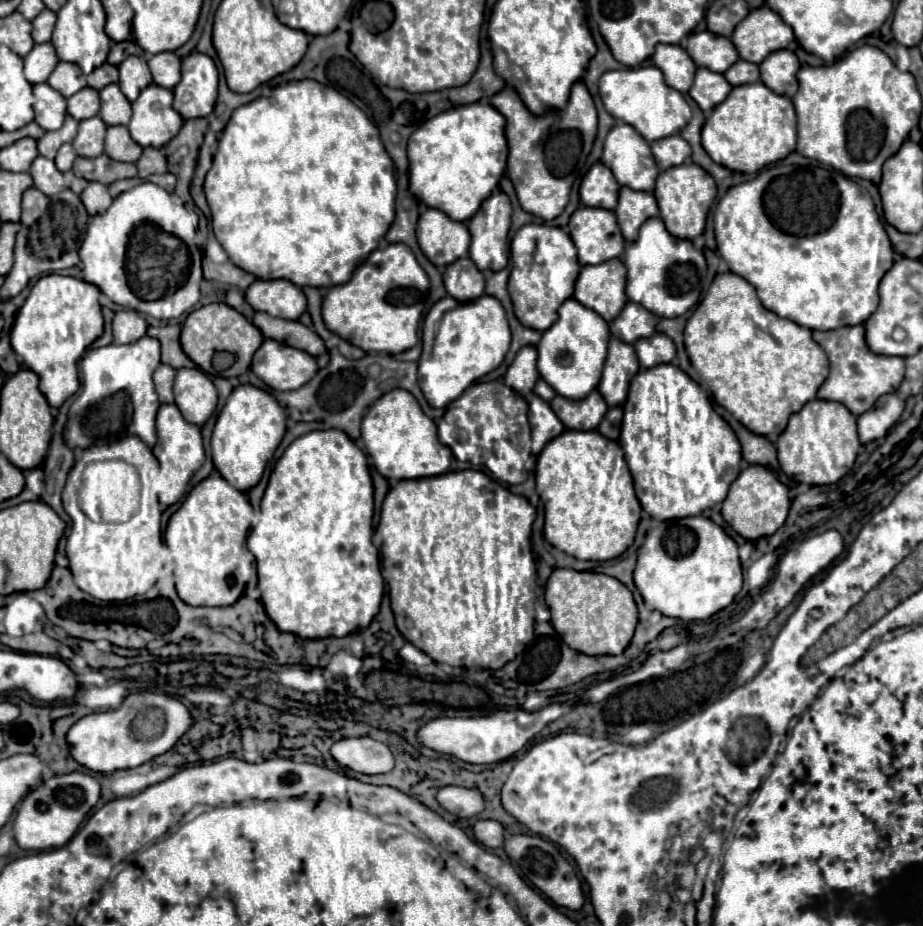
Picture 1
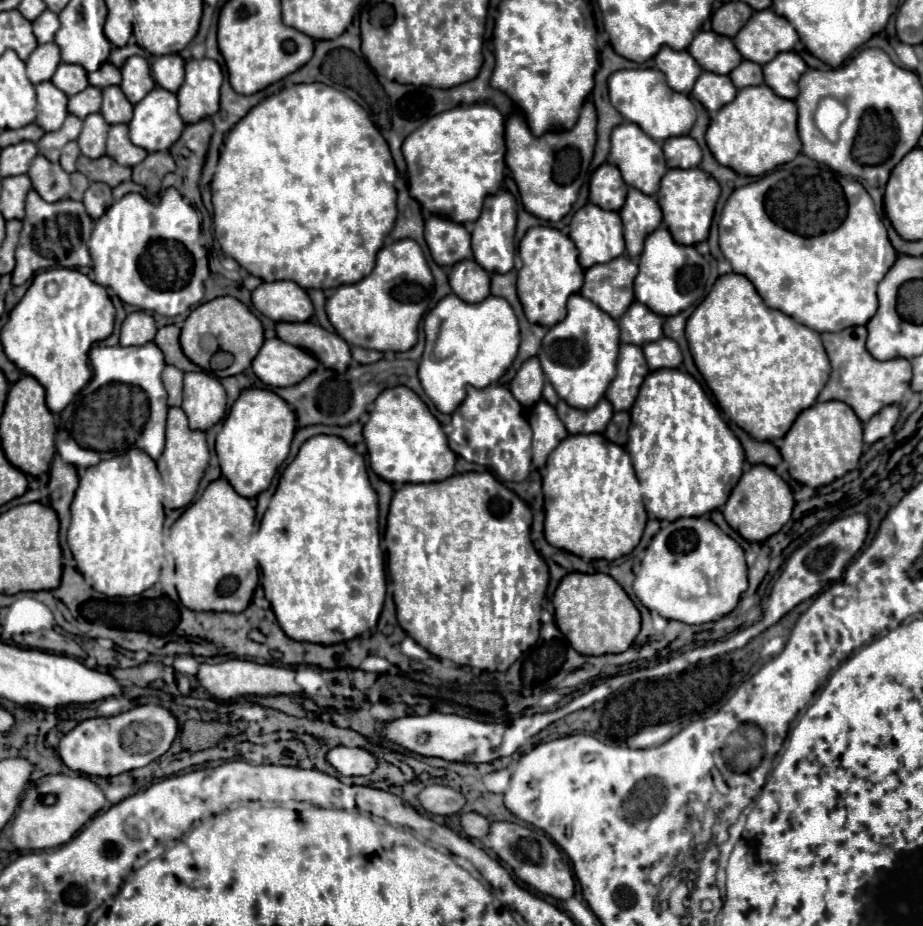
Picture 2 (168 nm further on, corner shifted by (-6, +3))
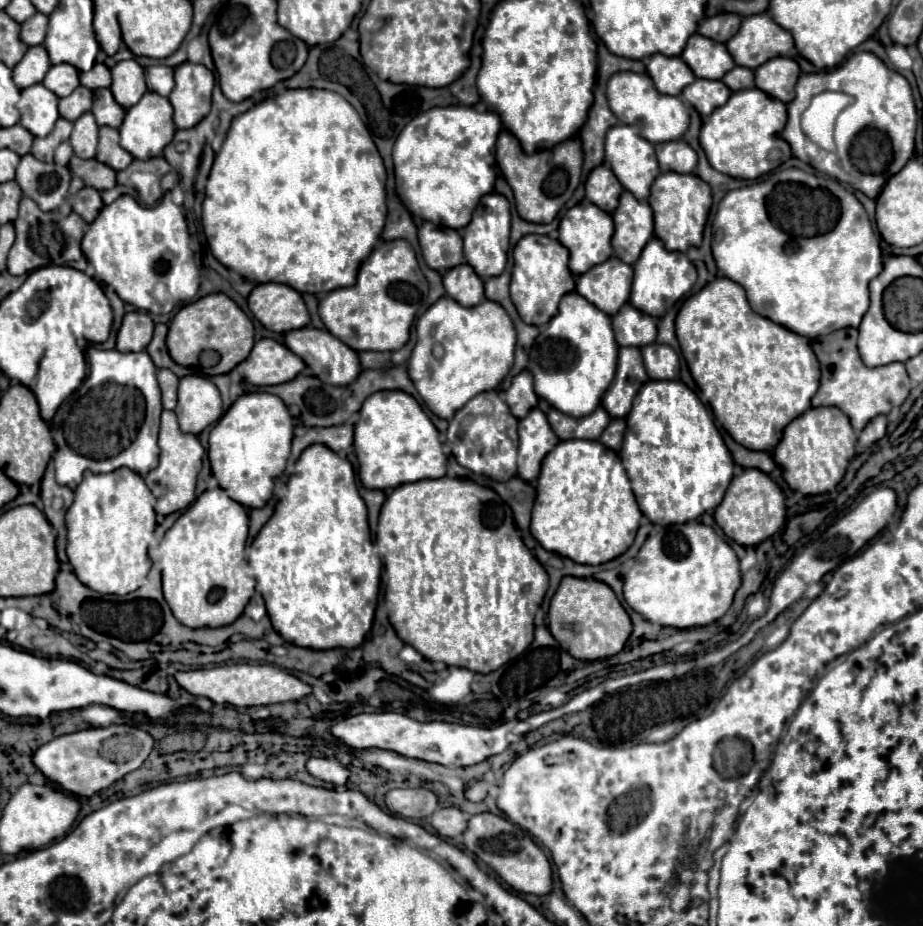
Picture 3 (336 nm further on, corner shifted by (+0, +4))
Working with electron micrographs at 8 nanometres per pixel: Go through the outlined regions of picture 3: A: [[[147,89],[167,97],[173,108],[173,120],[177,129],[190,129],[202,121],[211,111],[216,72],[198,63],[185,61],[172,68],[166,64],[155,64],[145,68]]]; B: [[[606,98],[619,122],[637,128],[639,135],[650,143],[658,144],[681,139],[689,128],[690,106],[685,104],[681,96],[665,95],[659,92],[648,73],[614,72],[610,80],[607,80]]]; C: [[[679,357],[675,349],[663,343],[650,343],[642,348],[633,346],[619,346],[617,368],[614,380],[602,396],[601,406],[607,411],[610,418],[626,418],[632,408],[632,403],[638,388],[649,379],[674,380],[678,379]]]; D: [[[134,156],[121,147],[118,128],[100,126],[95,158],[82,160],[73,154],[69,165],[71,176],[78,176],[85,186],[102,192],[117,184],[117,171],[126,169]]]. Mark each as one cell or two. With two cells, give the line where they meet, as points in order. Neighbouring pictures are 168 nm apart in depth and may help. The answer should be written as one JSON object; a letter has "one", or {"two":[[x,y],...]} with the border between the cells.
{"A":{"two":[[174,68],[174,83],[167,96]]},"B":"one","C":{"two":[[641,348],[640,353],[643,367],[649,378]]},"D":{"two":[[94,158],[108,164],[116,171]]}}

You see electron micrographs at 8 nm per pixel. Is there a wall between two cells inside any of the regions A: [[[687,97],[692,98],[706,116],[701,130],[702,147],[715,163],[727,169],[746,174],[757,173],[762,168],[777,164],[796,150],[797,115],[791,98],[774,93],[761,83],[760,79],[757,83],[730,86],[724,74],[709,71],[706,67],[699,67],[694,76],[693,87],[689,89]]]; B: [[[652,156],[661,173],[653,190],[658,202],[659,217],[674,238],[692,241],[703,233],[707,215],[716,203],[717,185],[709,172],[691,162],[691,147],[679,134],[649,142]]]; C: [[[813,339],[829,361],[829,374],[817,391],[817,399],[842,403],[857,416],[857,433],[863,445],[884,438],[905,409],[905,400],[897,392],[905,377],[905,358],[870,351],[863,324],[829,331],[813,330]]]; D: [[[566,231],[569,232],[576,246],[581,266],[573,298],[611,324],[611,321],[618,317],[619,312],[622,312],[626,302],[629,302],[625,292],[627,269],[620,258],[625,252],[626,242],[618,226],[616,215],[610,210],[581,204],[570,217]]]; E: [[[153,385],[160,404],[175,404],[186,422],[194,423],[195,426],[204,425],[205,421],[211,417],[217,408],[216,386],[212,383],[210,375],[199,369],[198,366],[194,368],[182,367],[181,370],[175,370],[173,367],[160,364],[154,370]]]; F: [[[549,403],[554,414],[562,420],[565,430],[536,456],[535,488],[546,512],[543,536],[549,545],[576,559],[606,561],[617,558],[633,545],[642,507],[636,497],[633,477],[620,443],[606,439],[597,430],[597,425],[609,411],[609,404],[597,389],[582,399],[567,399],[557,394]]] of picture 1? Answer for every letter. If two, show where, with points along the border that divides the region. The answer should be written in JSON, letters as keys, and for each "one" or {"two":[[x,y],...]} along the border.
{"A":{"two":[[733,86],[724,100],[706,117]]},"B":{"two":[[689,161],[667,167],[661,172]]},"C":{"two":[[896,392],[882,394],[869,409],[857,416]]},"D":{"two":[[619,258],[609,258],[603,262],[583,264],[581,266]]},"E":{"two":[[176,370],[172,384],[175,403]]},"F":{"two":[[565,429],[581,430],[596,430]]}}

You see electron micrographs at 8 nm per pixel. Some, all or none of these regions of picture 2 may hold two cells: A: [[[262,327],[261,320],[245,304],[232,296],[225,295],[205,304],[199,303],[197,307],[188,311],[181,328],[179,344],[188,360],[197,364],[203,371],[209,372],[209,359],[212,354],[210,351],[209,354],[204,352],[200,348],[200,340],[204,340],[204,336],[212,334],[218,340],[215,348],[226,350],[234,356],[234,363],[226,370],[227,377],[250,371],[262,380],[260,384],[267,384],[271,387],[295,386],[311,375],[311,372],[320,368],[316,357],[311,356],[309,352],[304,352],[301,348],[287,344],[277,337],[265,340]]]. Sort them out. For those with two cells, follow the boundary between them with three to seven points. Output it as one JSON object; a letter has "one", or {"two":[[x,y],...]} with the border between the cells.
{"A":{"two":[[265,340],[251,360],[250,370]]}}

